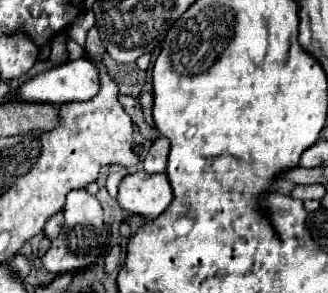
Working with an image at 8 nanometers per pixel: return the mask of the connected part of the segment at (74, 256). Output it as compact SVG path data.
M73 189L67 195L65 205L65 225L59 237L51 243L49 251L43 255L43 267L55 275L65 273L77 273L85 267L91 267L97 263L97 259L103 255L109 241L109 231L103 223L103 209L95 195L91 195L87 189Z

